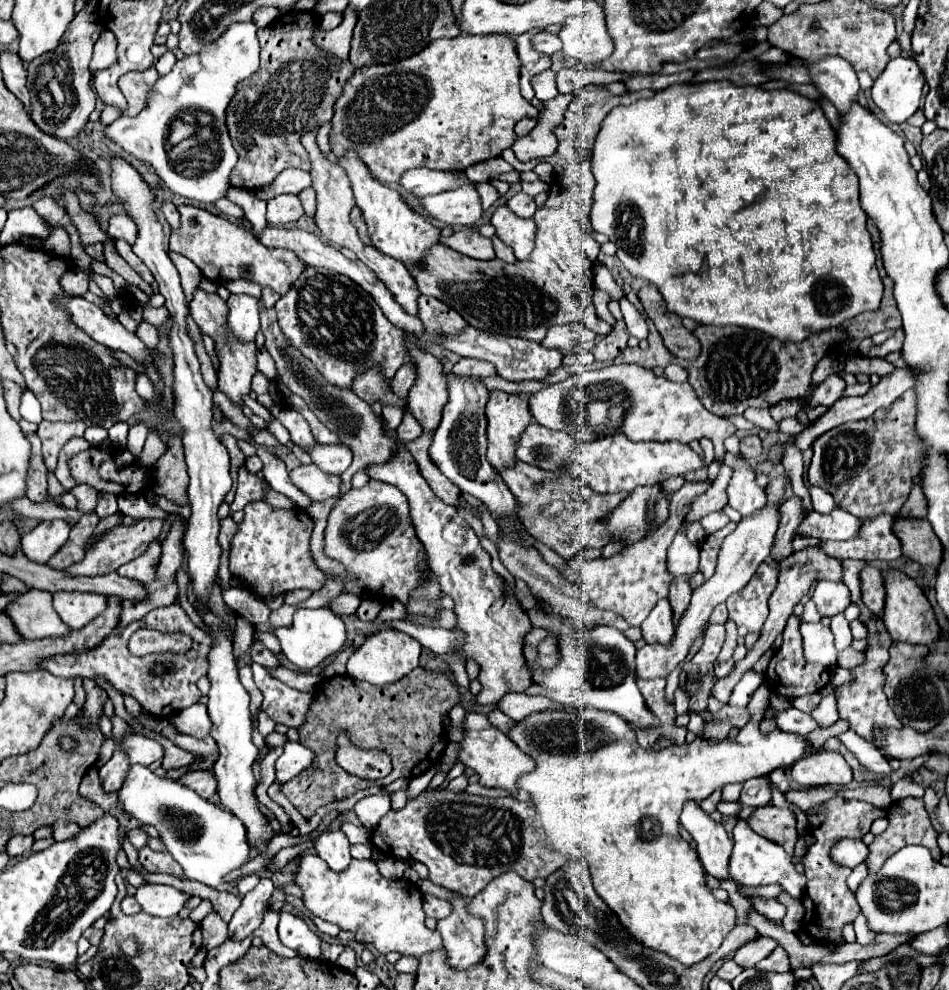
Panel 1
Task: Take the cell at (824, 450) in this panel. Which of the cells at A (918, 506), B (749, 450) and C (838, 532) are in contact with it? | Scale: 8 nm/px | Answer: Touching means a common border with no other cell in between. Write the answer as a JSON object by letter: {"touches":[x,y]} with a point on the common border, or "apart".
{"A":{"touches":[905,501]},"B":"apart","C":{"touches":[849,512]}}

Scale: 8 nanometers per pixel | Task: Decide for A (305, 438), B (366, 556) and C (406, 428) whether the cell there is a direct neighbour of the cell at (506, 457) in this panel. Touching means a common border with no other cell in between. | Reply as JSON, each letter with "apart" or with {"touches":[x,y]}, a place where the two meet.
{"A":"apart","B":"apart","C":"apart"}

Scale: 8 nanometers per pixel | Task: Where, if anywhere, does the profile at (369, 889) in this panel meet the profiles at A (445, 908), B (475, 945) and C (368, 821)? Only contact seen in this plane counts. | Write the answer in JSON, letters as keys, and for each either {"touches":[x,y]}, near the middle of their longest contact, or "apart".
{"A":{"touches":[422,906]},"B":{"touches":[440,937]},"C":"apart"}

